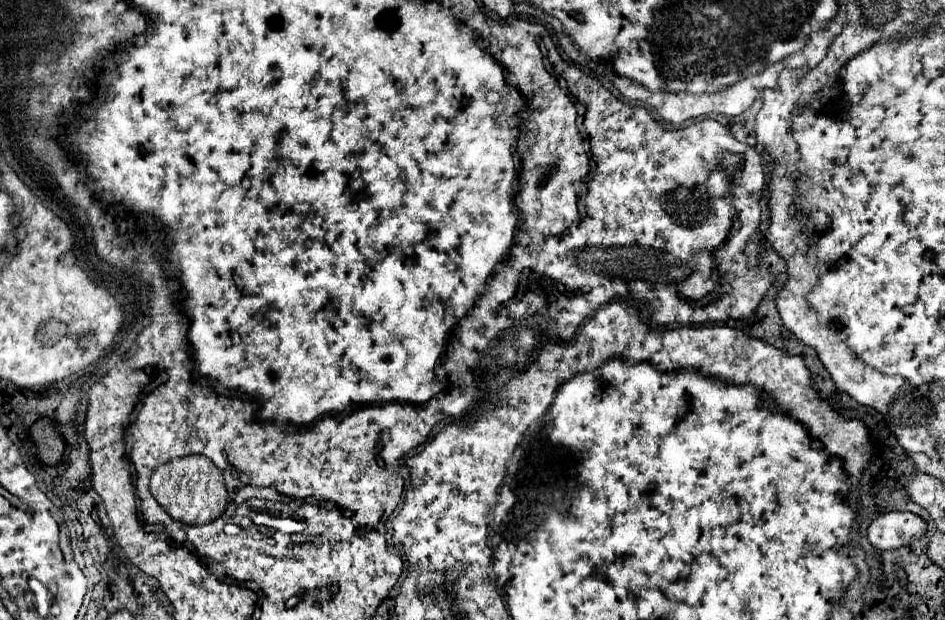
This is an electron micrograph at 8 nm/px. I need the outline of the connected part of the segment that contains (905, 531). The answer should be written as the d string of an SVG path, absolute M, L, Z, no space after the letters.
M887 512L877 516L867 528L867 540L879 550L893 550L905 546L917 536L925 534L925 522L911 512Z

